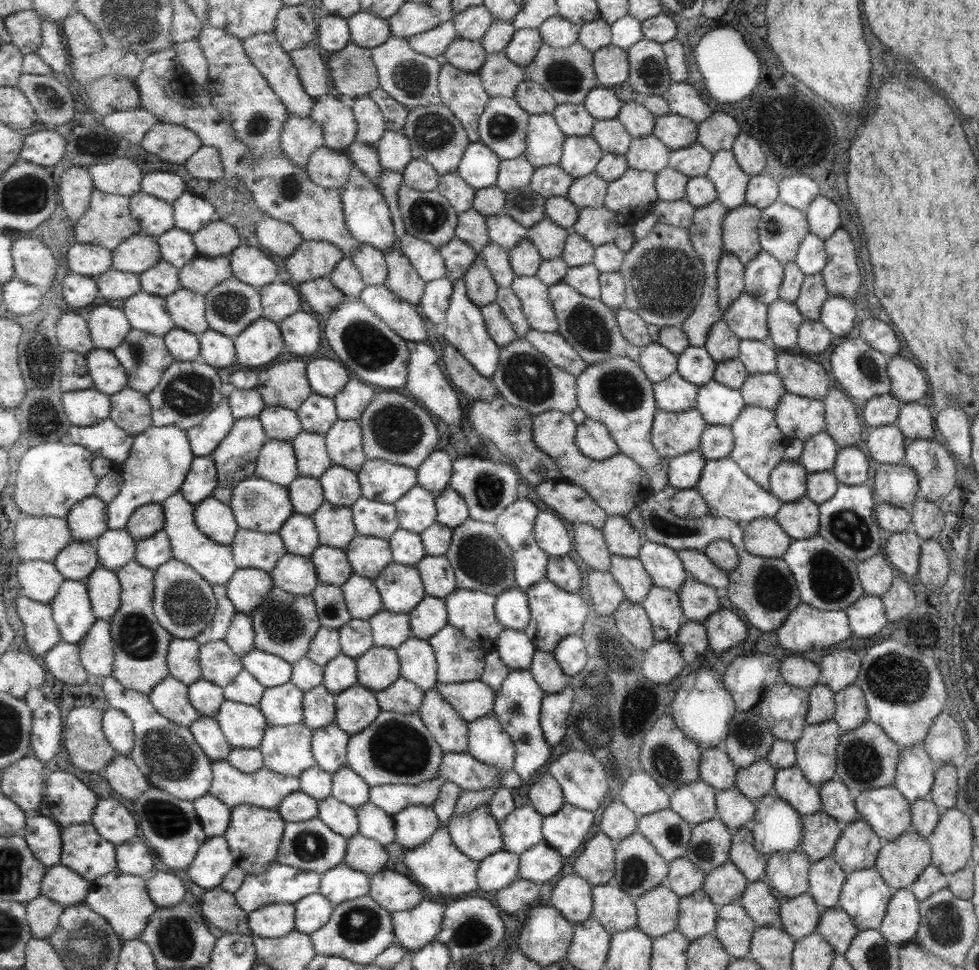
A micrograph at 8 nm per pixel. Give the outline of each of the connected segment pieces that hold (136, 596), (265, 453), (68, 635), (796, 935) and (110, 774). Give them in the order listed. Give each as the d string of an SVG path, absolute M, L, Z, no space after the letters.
M137 560L117 571L122 586L121 608L112 616L112 635L116 661L113 676L123 686L132 687L150 695L164 678L170 675L168 652L174 636L161 626L154 613L156 572L141 565Z
M277 439L268 440L258 458L256 474L288 488L301 475L293 444Z
M66 580L50 605L65 642L79 644L98 621L85 581Z
M807 893L785 899L778 908L778 916L782 930L793 939L799 941L815 931L821 909Z
M120 753L106 767L105 776L111 792L119 792L129 800L137 800L153 785L133 757Z

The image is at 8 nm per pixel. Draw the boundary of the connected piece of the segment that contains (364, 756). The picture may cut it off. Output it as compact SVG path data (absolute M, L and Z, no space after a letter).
M382 711L377 718L377 721L373 722L371 726L368 726L365 730L352 735L348 744L348 762L349 766L357 771L357 774L360 774L371 787L381 786L381 785L392 785L392 784L405 784L405 785L415 785L415 784L424 784L433 780L440 773L440 766L442 763L442 758L444 757L444 752L440 747L440 743L436 741L436 738L432 735L432 731L428 729L428 726L425 724L425 721L422 719L421 715L418 713L412 714L402 714L395 713L392 711Z

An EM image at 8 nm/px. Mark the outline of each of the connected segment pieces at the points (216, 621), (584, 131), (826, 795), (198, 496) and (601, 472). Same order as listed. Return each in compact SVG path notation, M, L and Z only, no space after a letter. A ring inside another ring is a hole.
M215 584L214 590L219 607L216 617L212 620L212 624L206 626L204 632L195 638L201 645L206 642L225 640L229 629L232 628L233 619L238 613L233 601L228 597L228 587L226 585Z
M558 103L553 115L561 130L568 136L592 136L594 124L597 122L584 103Z
M832 778L818 787L820 810L837 820L841 825L857 820L853 793L837 778Z
M211 456L196 457L180 494L188 502L199 506L201 502L213 495L213 490L218 487L218 482L218 469Z
M550 410L538 415L533 415L533 437L541 451L557 461L561 469L562 479L589 491L589 495L607 511L609 515L625 515L632 517L639 504L653 496L648 472L625 454L617 454L606 460L593 460L585 457L576 444L576 433L579 430L577 422L571 414L560 410Z

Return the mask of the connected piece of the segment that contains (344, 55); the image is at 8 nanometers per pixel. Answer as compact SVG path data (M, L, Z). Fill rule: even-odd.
M354 42L347 48L331 53L328 58L332 70L335 93L348 97L364 97L381 86L372 49Z

